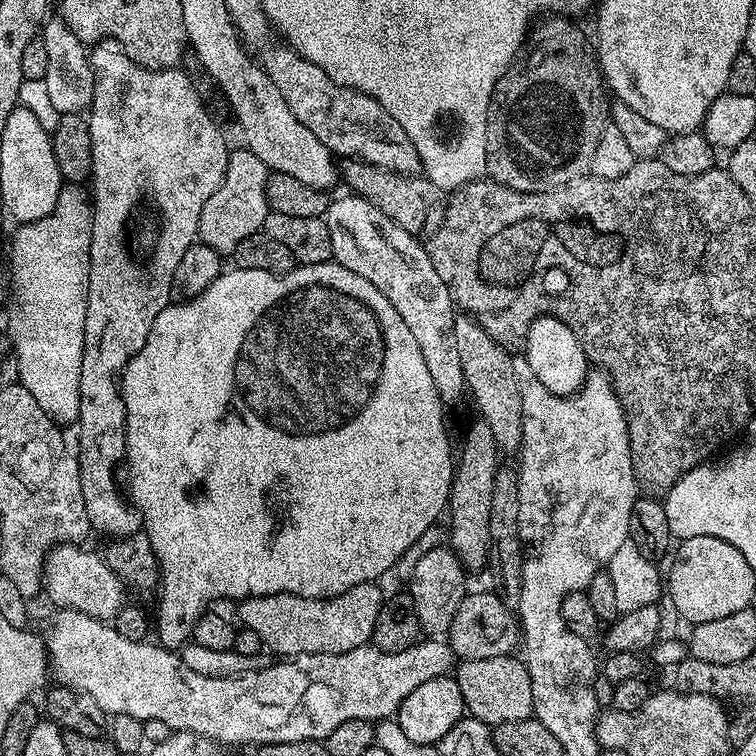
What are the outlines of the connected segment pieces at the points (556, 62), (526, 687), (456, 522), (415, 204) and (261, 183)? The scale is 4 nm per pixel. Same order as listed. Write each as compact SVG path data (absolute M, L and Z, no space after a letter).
M568 18L541 19L535 25L534 36L536 32L537 38L544 41L521 64L519 61L507 69L492 92L486 122L487 175L515 192L546 192L580 179L591 169L598 138L602 138L609 123L610 96L600 62L589 37L587 40L576 24Z
M519 655L460 660L454 668L454 679L458 682L458 690L462 690L467 715L478 718L484 724L495 726L506 722L522 722L523 720L533 719L534 690L530 686L530 674Z
M473 419L464 436L464 445L459 445L458 459L452 474L452 489L448 495L447 515L452 515L452 541L450 547L465 569L485 567L488 564L490 546L490 502L494 491L494 474L498 467L498 449L490 426L482 419Z
M345 159L338 168L339 175L349 184L351 191L360 196L378 210L386 214L402 226L403 230L415 234L422 233L424 223L428 220L428 212L432 212L436 207L439 209L442 204L442 189L434 186L423 175L413 174L403 176L397 172L388 172L385 168L379 168L373 164L368 164L364 160Z
M247 146L233 147L228 153L228 169L222 178L222 186L206 198L206 206L202 206L202 218L198 218L198 230L196 231L199 243L210 246L210 250L221 254L230 254L242 242L242 238L250 238L250 234L261 231L264 227L264 219L270 211L266 198L266 182L270 175L268 168Z

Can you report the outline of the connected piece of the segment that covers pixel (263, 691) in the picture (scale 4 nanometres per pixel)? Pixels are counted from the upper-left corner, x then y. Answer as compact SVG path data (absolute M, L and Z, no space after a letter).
M73 608L55 613L56 621L46 635L46 655L50 676L57 685L90 694L102 710L112 716L130 714L130 718L166 722L173 732L193 732L223 744L277 744L278 742L322 742L342 722L370 720L379 722L395 717L400 704L410 690L430 682L430 678L449 675L454 668L452 647L440 638L424 638L405 652L384 652L375 646L346 650L342 654L301 654L281 659L281 664L269 668L257 667L241 676L206 678L186 666L183 655L173 649L161 648L159 643L139 640L130 642L122 638L111 623L96 620Z

